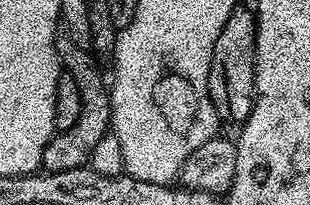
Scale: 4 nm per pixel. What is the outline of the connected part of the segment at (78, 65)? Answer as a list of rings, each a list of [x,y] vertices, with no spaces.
[[[71,38],[57,39],[56,54],[63,71],[72,76],[74,82],[78,82],[78,90],[82,94],[82,114],[78,114],[78,122],[74,122],[70,130],[53,135],[44,151],[44,172],[62,172],[85,167],[90,154],[94,154],[94,146],[103,136],[109,135],[112,122],[110,88],[107,83],[104,85],[104,76],[96,69],[97,57],[85,45],[76,44]]]

